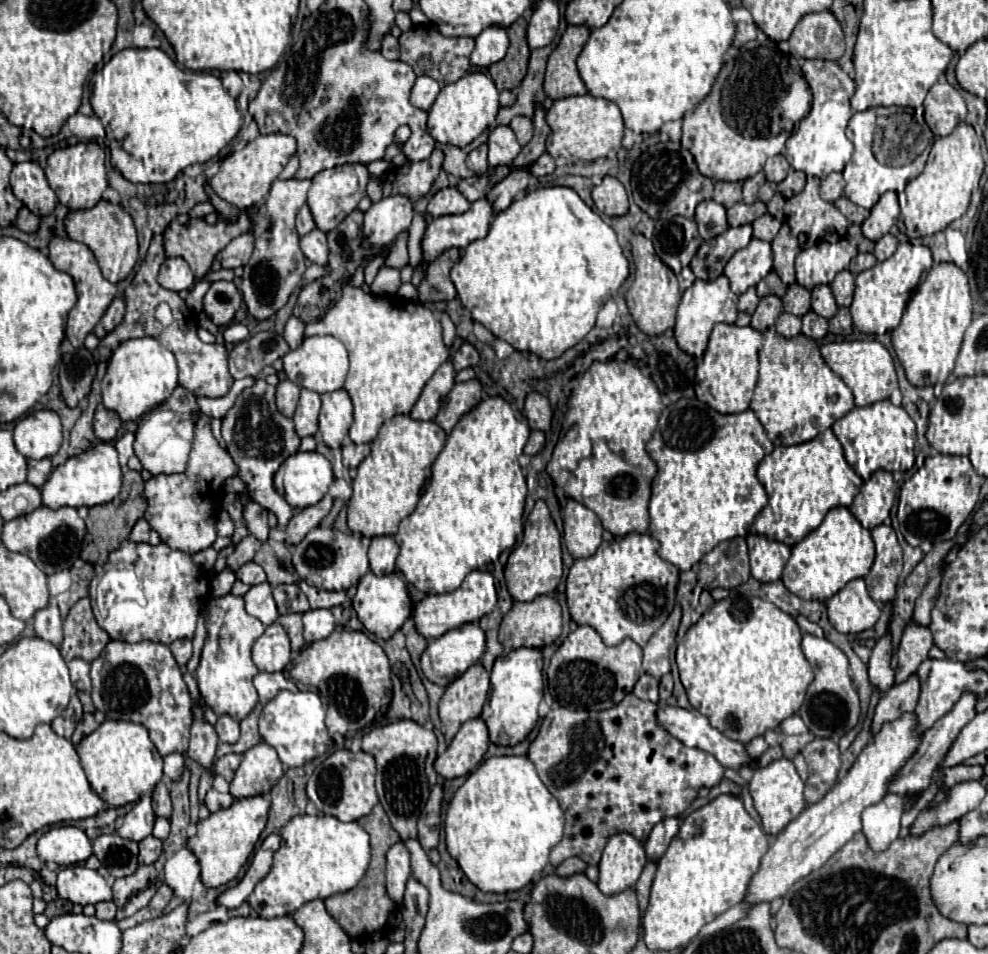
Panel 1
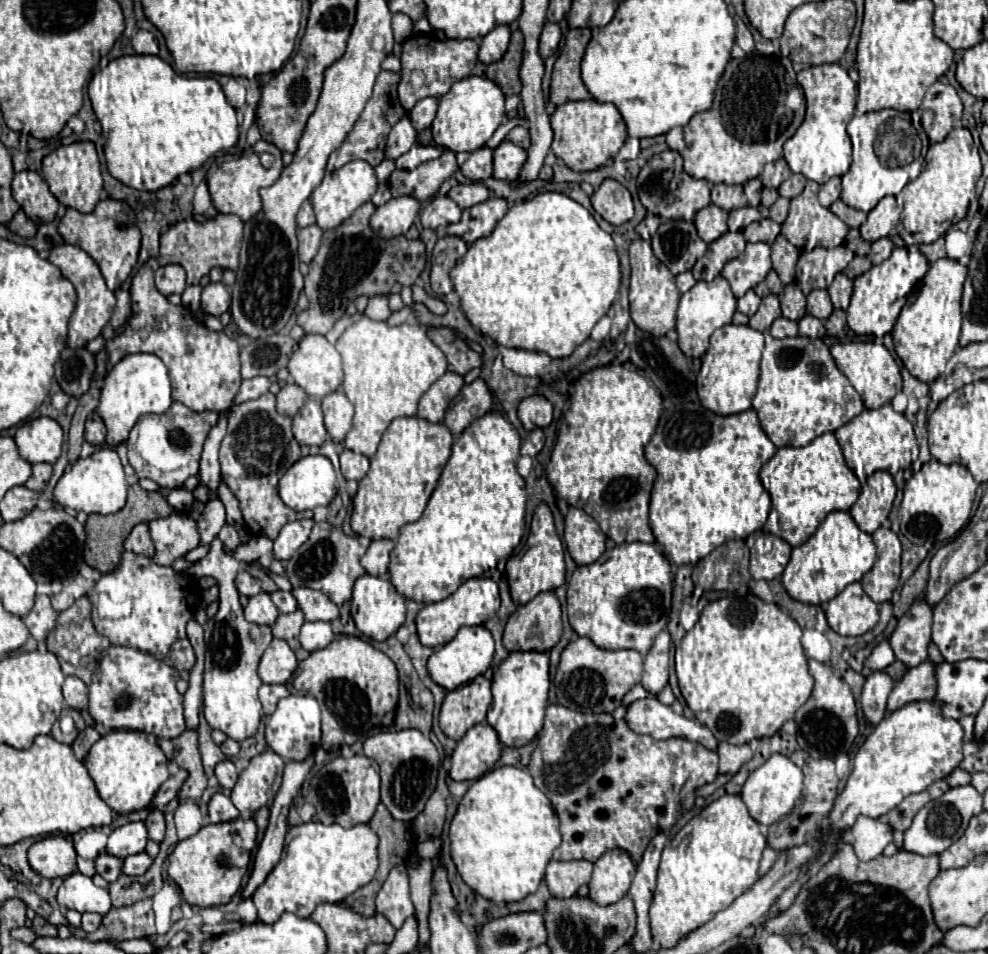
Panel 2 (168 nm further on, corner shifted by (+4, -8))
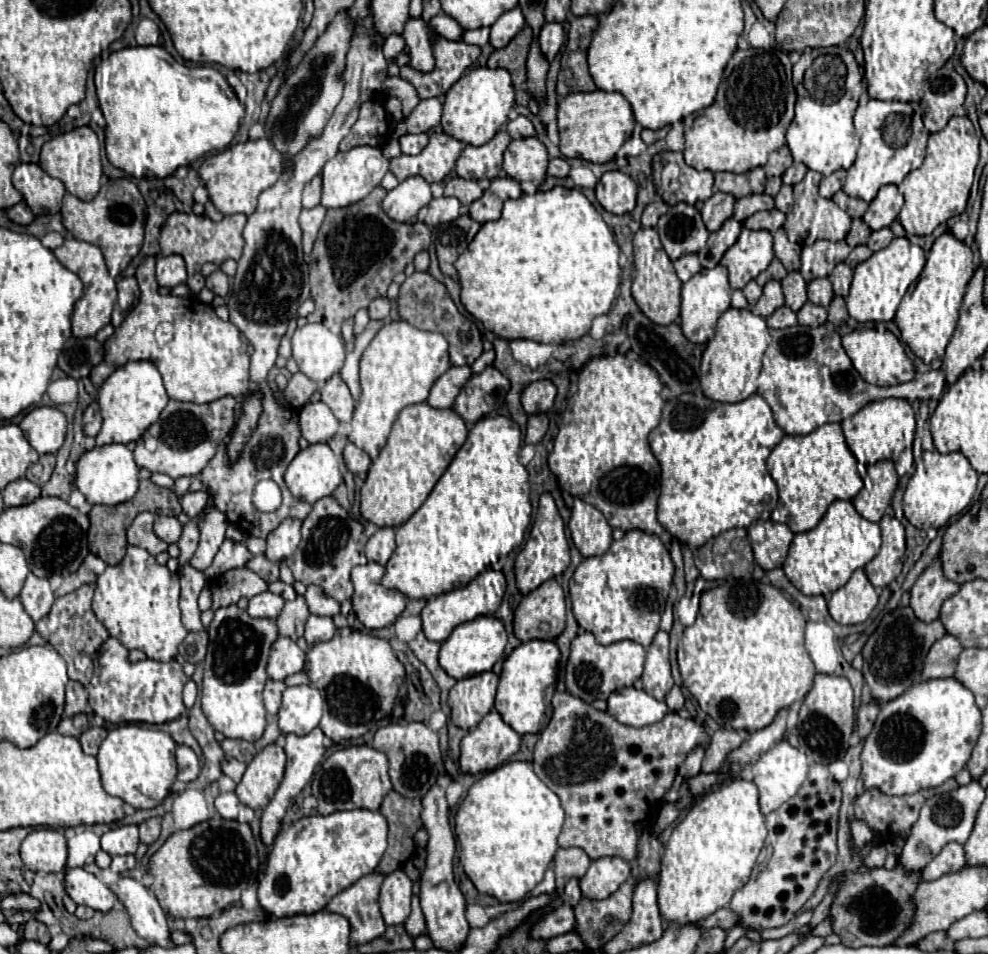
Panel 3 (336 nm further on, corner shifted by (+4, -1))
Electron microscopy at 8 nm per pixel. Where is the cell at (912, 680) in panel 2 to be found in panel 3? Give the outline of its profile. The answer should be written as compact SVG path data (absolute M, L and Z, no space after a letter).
M944 635L940 641L936 641L926 655L926 665L922 671L922 679L938 679L938 677L952 677L958 655L964 651L962 643L954 635Z

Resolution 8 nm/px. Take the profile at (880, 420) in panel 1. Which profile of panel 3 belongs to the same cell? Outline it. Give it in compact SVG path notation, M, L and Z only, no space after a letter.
M882 399L874 401L866 407L862 407L854 417L848 417L842 421L844 437L862 465L874 465L878 461L890 459L896 461L898 455L910 447L910 441L914 439L914 429L916 429L916 419L914 419L914 409L906 399Z

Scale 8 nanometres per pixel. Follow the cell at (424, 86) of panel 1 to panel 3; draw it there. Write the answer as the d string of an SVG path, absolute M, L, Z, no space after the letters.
M424 99L404 119L402 125L394 125L394 137L402 137L408 133L428 133L432 127L440 123L440 115L442 115L440 99Z

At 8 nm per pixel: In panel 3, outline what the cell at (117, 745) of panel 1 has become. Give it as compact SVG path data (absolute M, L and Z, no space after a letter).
M120 725L116 729L110 729L96 757L104 789L136 809L158 807L172 791L172 785L178 777L174 751L176 741L164 731L140 725Z

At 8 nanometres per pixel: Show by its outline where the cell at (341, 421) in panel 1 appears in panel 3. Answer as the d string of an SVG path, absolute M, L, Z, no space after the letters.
M334 373L330 379L324 381L320 387L322 401L332 409L332 413L338 417L338 421L350 421L354 411L354 399L348 391L348 385L342 381L340 373Z

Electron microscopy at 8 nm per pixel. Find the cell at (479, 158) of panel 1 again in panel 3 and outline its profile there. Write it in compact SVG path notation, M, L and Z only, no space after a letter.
M498 131L494 135L492 141L488 141L486 145L474 147L474 145L466 145L458 163L456 163L456 173L462 179L472 179L472 181L480 181L480 179L494 179L502 173L502 155L510 143L510 135L506 131Z

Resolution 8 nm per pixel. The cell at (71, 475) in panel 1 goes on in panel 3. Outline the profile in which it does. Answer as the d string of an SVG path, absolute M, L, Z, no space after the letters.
M104 445L94 447L92 451L86 451L78 465L76 465L76 481L74 487L82 491L88 499L88 503L102 503L102 505L118 505L124 501L130 501L134 493L138 491L138 473L140 467L134 461L134 453L126 445Z

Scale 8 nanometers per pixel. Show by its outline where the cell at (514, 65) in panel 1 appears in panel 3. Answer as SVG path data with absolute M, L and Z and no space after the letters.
M526 27L506 47L496 49L488 59L488 67L492 67L492 69L494 67L504 67L504 69L508 67L508 71L514 77L516 89L520 89L526 83L526 59L528 59L532 39L534 39L532 27Z

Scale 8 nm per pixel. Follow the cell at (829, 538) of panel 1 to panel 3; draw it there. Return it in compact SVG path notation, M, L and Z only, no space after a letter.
M834 501L814 529L794 535L782 569L804 595L828 595L846 585L850 575L878 553L880 541L878 523L864 519L852 501Z

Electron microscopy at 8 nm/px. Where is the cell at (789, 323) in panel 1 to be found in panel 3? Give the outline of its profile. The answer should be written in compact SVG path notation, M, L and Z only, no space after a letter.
M784 305L784 307L776 309L766 321L768 321L770 329L784 329L784 327L790 327L796 323L796 313Z

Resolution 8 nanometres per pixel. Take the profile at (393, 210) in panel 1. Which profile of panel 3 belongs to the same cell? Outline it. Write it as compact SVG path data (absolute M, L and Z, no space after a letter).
M408 177L406 181L402 181L398 187L394 187L392 191L388 191L388 195L382 201L382 207L386 209L388 217L394 221L410 221L412 217L416 217L416 213L426 207L432 199L432 191L430 191L430 183L420 177Z

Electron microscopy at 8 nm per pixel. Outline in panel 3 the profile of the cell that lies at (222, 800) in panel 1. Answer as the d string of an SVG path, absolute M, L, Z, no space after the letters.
M222 793L222 795L218 795L218 799L216 799L214 805L216 805L216 811L224 819L236 819L238 813L240 813L240 809L244 807L234 793Z

